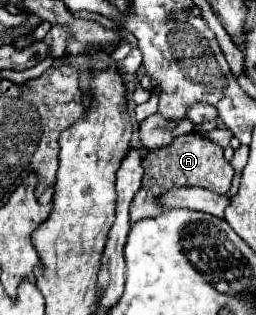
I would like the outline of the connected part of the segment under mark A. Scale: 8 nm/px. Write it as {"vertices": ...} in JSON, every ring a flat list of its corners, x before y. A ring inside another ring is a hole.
{"vertices":[[198,132,178,136,170,146,148,152,142,158,142,166,144,166,142,188,138,190,138,194,134,196,132,206,130,206,132,222,138,222,140,218,152,218,152,216,156,218,156,214,162,214,164,208,158,204,158,198,172,188,200,186,200,188,212,190,216,194,226,194,232,184,232,176,234,176,232,166,224,160,222,148],[216,182,220,182,220,184,216,184]]}

